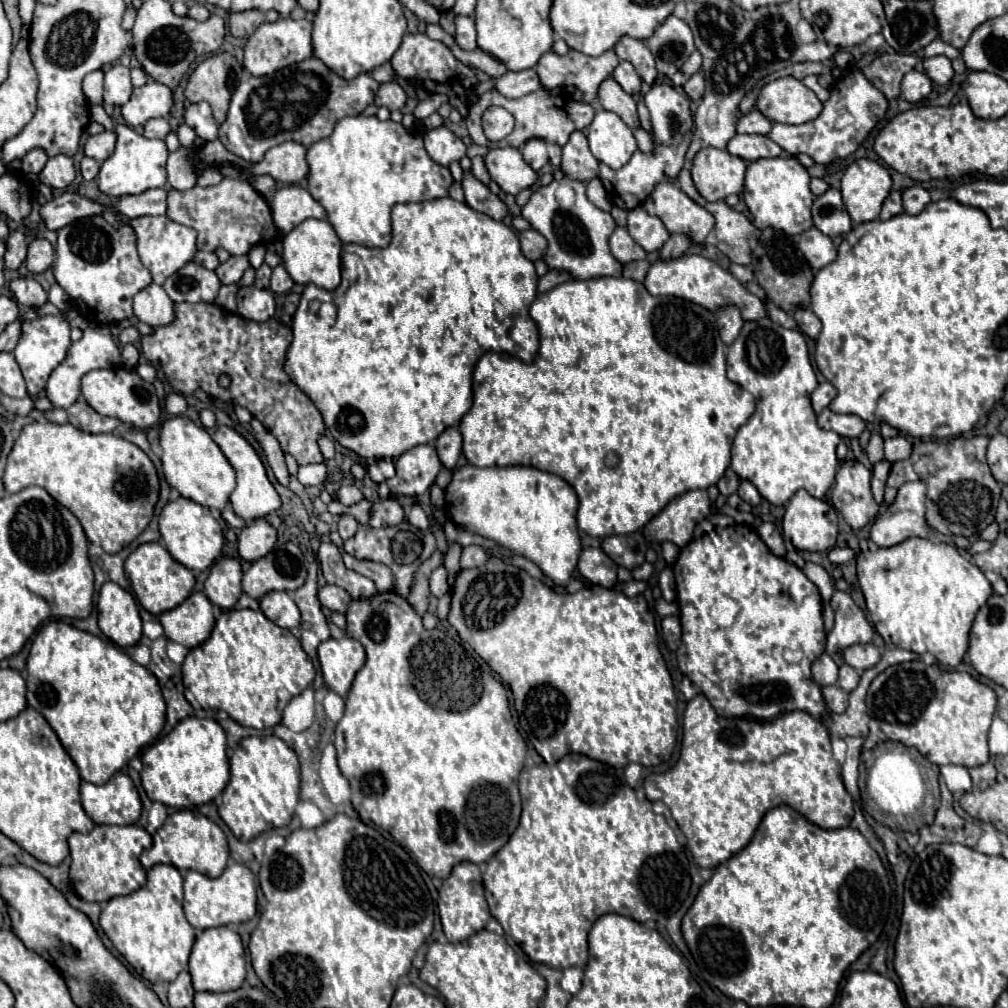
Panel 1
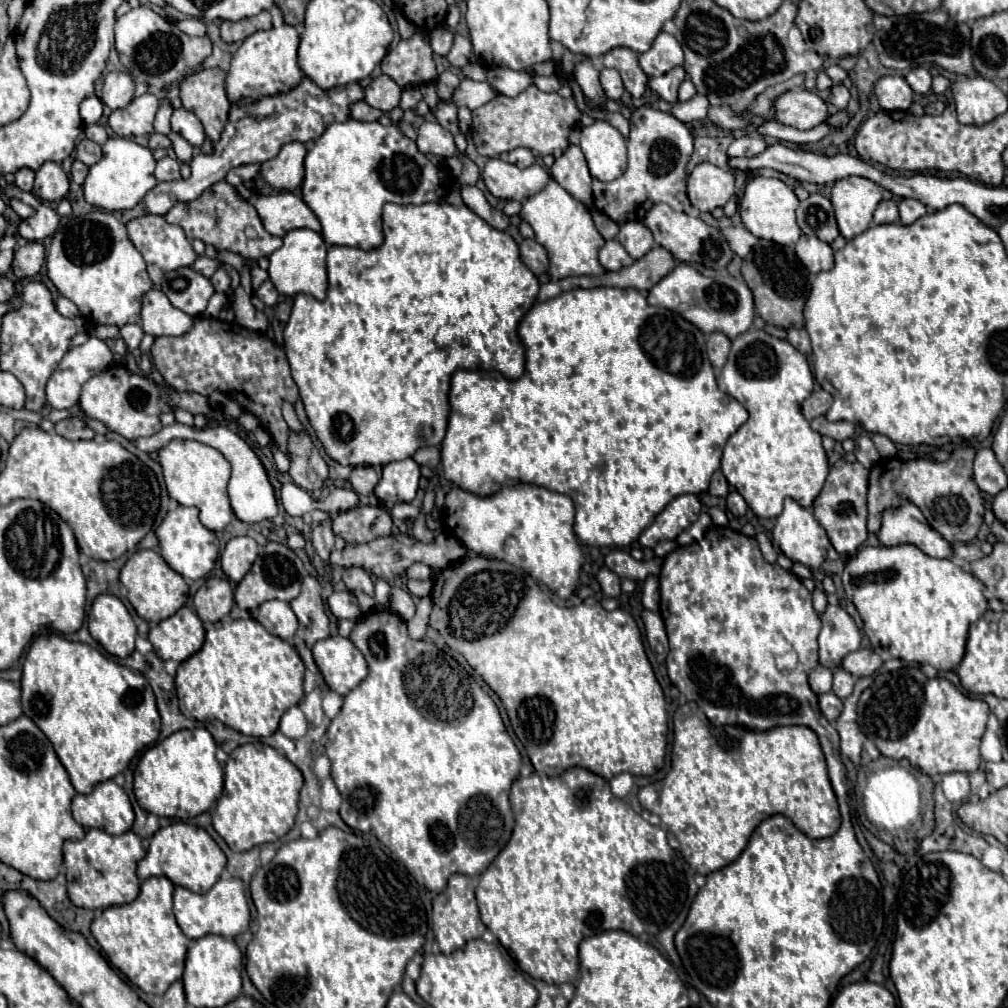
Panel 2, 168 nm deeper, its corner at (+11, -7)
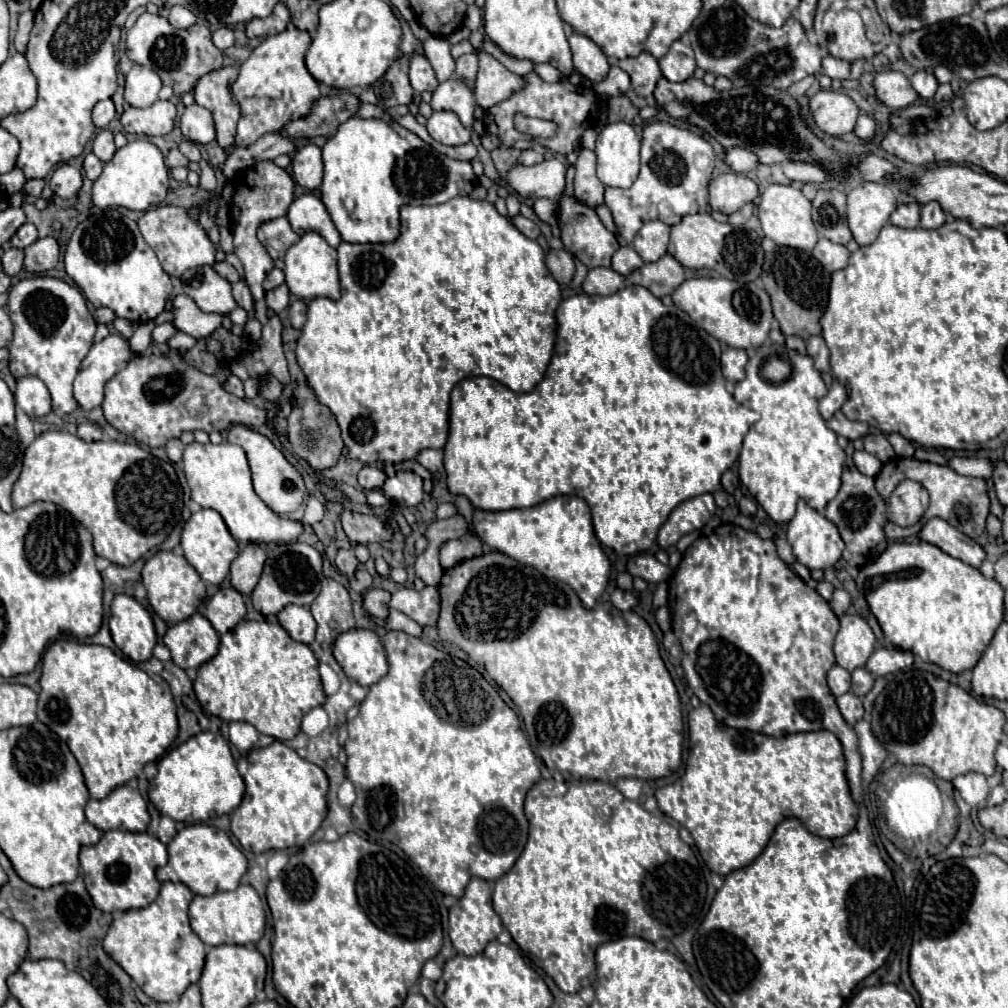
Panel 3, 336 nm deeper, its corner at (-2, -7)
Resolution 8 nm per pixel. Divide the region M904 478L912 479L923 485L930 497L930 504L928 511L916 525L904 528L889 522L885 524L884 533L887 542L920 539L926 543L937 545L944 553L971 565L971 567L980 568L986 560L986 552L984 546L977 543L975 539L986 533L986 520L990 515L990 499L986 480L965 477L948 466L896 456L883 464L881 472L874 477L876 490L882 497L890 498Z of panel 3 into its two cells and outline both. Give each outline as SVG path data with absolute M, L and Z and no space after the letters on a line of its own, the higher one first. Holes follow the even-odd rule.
M896 456L883 464L881 472L874 477L876 490L882 497L890 498L897 485L901 484L904 478L912 479L923 485L930 497L930 504L928 505L928 511L924 513L924 517L916 525L904 528L889 522L885 524L884 533L887 542L919 539L921 529L923 529L929 520L935 517L948 521L955 529L958 529L961 533L965 533L965 535L968 535L973 540L986 533L986 520L990 515L990 499L987 493L988 485L986 484L986 480L977 477L965 477L956 473L955 470L948 466L935 465L926 461L919 461L915 458Z
M935 517L925 524L919 532L919 539L937 545L944 553L971 567L980 568L986 560L984 546L939 517Z

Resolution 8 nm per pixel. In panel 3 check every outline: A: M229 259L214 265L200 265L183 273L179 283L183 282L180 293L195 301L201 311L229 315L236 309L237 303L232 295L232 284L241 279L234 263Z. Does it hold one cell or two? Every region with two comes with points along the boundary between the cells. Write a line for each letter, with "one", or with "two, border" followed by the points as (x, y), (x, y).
A: two, border (212, 265), (221, 275), (231, 284)

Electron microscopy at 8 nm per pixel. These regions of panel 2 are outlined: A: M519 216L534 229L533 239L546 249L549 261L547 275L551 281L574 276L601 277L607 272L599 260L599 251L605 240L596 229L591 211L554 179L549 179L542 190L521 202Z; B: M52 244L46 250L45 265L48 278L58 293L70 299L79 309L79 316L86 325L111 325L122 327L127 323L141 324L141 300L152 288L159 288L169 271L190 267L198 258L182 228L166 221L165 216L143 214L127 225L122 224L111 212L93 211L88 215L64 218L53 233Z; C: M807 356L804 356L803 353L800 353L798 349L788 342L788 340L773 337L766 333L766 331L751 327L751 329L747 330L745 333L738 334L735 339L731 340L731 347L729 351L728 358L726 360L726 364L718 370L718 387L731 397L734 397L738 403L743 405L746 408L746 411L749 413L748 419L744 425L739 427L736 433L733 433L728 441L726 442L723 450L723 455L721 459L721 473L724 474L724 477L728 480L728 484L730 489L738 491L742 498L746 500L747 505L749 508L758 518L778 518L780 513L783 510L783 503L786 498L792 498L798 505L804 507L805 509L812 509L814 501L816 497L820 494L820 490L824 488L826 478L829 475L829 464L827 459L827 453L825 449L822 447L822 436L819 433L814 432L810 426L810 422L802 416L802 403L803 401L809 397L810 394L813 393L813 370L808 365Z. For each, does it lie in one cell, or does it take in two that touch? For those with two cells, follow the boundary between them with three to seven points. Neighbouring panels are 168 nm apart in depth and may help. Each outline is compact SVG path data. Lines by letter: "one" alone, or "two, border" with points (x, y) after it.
A: one
B: two, border (125, 225), (127, 237), (145, 262), (145, 271), (153, 287)
C: one

